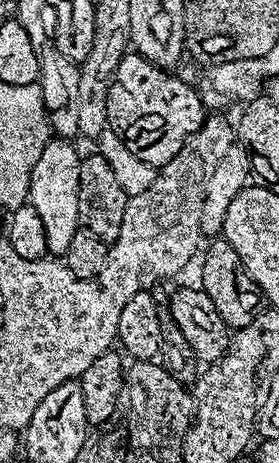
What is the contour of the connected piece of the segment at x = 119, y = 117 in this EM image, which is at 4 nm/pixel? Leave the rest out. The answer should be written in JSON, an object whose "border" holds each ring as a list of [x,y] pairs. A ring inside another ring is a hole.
{"border":[[[125,53],[108,84],[106,97],[108,127],[138,161],[157,169],[169,163],[184,142],[199,131],[206,118],[200,99],[172,73],[165,73],[149,59],[135,53]]]}

